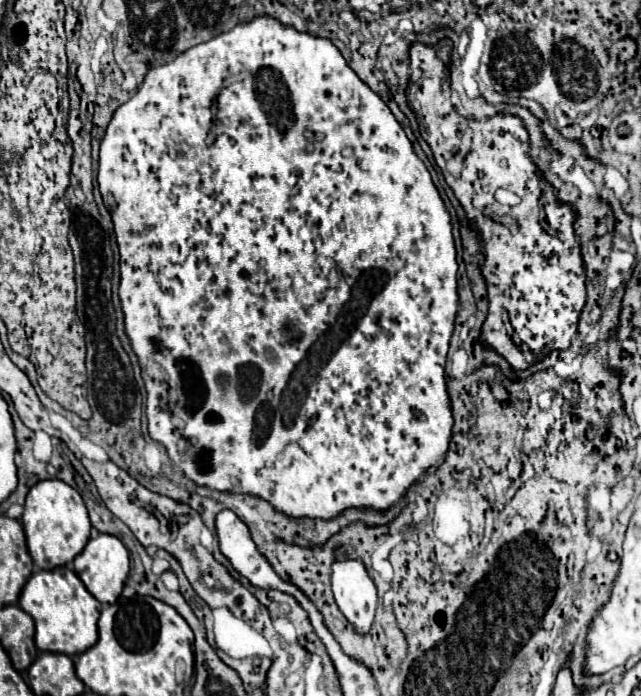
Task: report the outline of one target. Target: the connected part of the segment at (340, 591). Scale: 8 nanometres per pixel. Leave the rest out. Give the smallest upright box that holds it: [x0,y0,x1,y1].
[331,559,379,635]

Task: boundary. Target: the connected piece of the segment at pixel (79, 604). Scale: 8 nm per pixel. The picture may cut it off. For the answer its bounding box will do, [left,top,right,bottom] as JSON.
[19,567,99,657]

